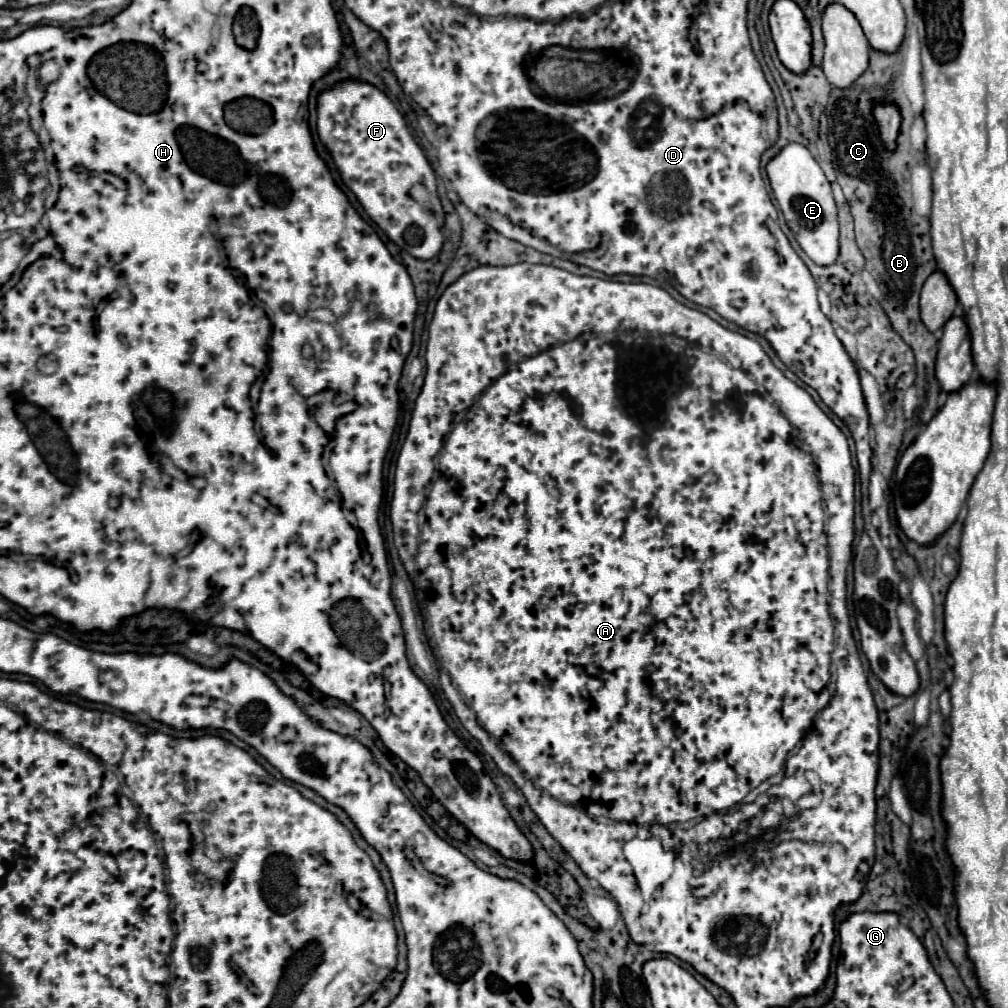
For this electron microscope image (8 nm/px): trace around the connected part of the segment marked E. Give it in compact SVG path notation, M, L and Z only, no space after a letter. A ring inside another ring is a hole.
M800 143L786 145L768 165L766 165L774 197L786 217L790 231L794 233L806 255L818 265L832 265L838 259L838 209L832 197L832 189L824 171L814 161L810 151Z

